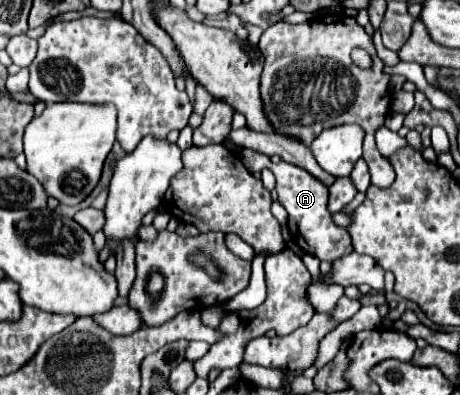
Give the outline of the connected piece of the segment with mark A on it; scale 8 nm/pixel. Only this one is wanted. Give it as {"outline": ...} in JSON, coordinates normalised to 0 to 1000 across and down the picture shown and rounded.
{"outline":[[[528,377],[524,382],[524,408],[528,418],[539,423],[541,433],[567,435],[572,428],[585,428],[598,453],[602,453],[602,509],[620,524],[620,534],[628,539],[628,585],[641,605],[641,615],[672,646],[685,646],[698,661],[724,661],[737,656],[741,646],[754,646],[759,635],[767,635],[763,620],[763,600],[750,580],[741,580],[737,570],[728,570],[724,549],[711,534],[711,499],[715,499],[715,478],[680,453],[680,443],[672,443],[663,428],[641,423],[633,413],[589,413],[580,392],[567,392],[550,377]]]}

